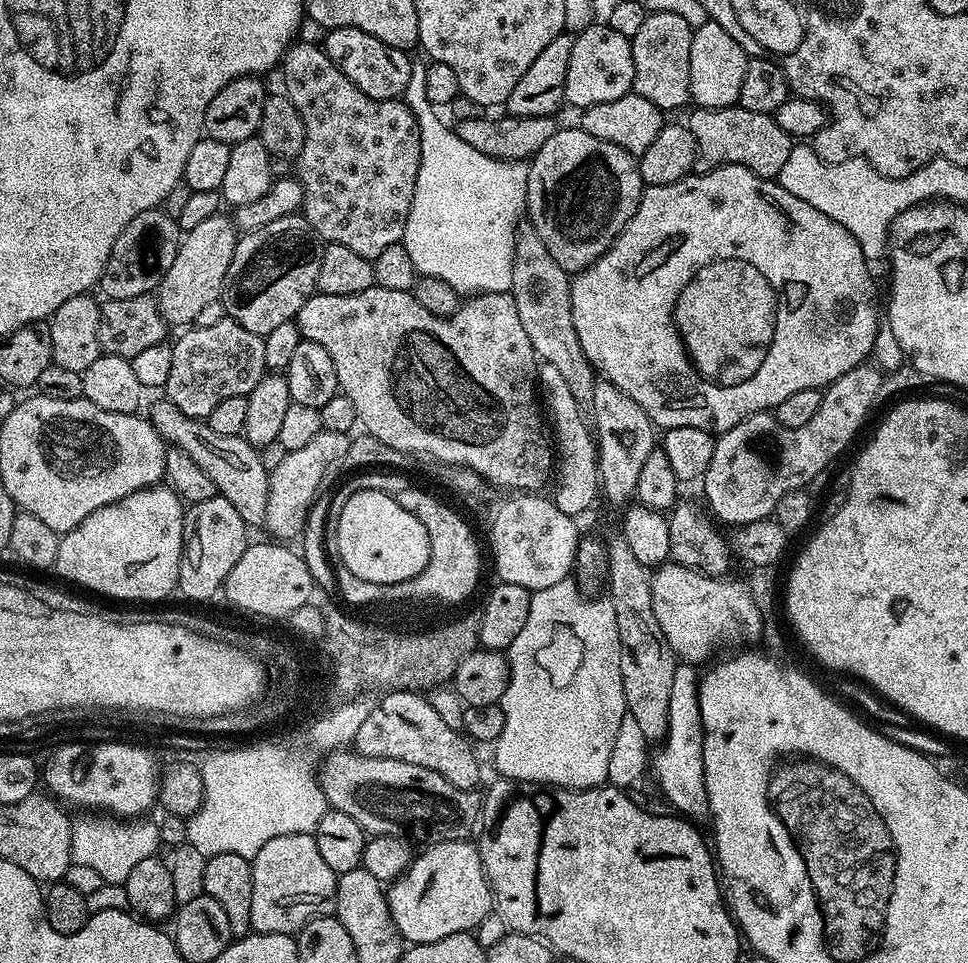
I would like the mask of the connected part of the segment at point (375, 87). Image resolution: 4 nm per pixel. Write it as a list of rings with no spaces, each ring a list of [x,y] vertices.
[[[333,28],[322,40],[324,53],[332,59],[334,66],[362,90],[375,100],[394,100],[403,97],[406,86],[412,77],[413,61],[408,60],[409,53],[402,48],[386,46],[378,38],[366,34],[357,28]]]

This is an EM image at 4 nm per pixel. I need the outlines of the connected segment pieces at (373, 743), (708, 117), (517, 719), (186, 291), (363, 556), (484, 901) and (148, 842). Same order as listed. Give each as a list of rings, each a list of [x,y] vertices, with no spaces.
[[[392,690],[381,696],[384,697],[373,703],[366,722],[358,726],[355,751],[370,758],[386,758],[410,762],[414,766],[426,766],[426,770],[442,774],[446,782],[454,782],[454,786],[459,788],[472,790],[477,787],[476,783],[480,780],[480,760],[472,749],[475,747],[467,735],[446,726],[446,722],[438,718],[438,710],[434,710],[427,695],[416,690]]]
[[[739,106],[731,108],[697,108],[691,109],[686,127],[694,134],[696,143],[697,173],[710,172],[727,164],[737,164],[748,168],[763,180],[776,180],[786,158],[790,158],[793,137],[778,126],[775,115],[767,112],[755,112]]]
[[[569,578],[569,579],[567,579],[567,580],[563,580],[563,581],[562,581],[562,582],[558,582],[558,583],[557,583],[557,584],[555,584],[555,585],[554,585],[554,586],[546,586],[546,590],[538,590],[538,591],[537,591],[537,592],[533,592],[533,593],[532,593],[532,601],[531,601],[531,602],[530,602],[530,614],[526,614],[526,626],[522,626],[522,631],[520,631],[520,632],[519,632],[519,634],[518,634],[518,638],[514,638],[514,642],[513,642],[513,643],[512,643],[512,644],[511,644],[511,645],[510,645],[510,647],[508,647],[508,651],[507,651],[507,653],[506,653],[506,659],[507,659],[507,662],[508,662],[508,685],[507,685],[507,686],[506,686],[506,690],[505,690],[505,691],[504,691],[504,693],[503,693],[503,694],[502,694],[502,698],[501,698],[501,699],[500,699],[500,703],[499,703],[499,705],[500,705],[500,709],[501,709],[501,710],[502,710],[502,714],[503,714],[503,715],[504,715],[504,725],[503,725],[503,726],[502,726],[502,734],[501,734],[501,735],[500,735],[500,736],[499,736],[499,737],[498,737],[498,739],[496,739],[496,740],[495,740],[495,742],[494,742],[494,749],[495,749],[495,748],[496,748],[496,768],[497,768],[497,770],[498,770],[498,771],[500,771],[500,772],[497,772],[497,773],[499,773],[499,775],[500,775],[500,776],[501,776],[501,777],[503,777],[503,779],[506,779],[506,780],[524,780],[524,781],[526,781],[526,782],[527,782],[527,784],[542,784],[542,785],[545,785],[545,786],[551,786],[551,787],[553,787],[553,788],[599,788],[599,787],[601,787],[601,785],[603,785],[603,784],[604,784],[604,783],[605,783],[605,781],[607,781],[607,779],[608,779],[608,776],[607,776],[607,770],[608,770],[608,769],[609,769],[609,759],[610,759],[610,750],[612,750],[612,749],[613,749],[613,745],[614,745],[614,740],[615,740],[615,739],[616,739],[616,737],[617,737],[617,735],[618,735],[618,728],[619,728],[619,727],[620,727],[620,725],[621,725],[621,723],[622,723],[622,718],[623,718],[623,716],[624,716],[624,715],[626,715],[626,714],[628,714],[628,707],[627,707],[627,706],[626,706],[626,694],[625,694],[625,693],[624,693],[624,691],[623,691],[623,690],[622,690],[622,666],[621,666],[621,665],[620,665],[620,643],[619,643],[619,642],[618,642],[618,622],[617,622],[617,621],[616,621],[616,620],[615,620],[615,612],[614,612],[614,606],[613,606],[613,605],[612,605],[612,601],[611,601],[611,600],[609,600],[609,599],[608,599],[608,598],[603,598],[603,600],[592,600],[592,599],[596,599],[596,598],[589,598],[589,597],[588,597],[588,596],[587,596],[587,595],[585,595],[585,593],[584,593],[584,592],[583,592],[583,591],[581,591],[581,589],[580,589],[580,588],[579,588],[579,587],[578,587],[578,585],[577,585],[577,583],[576,583],[576,581],[575,581],[575,579],[572,579],[572,578]]]
[[[231,215],[206,218],[194,230],[183,233],[180,249],[158,289],[160,312],[169,325],[191,325],[205,307],[221,299],[224,279],[234,258],[238,229]]]
[[[362,490],[354,494],[338,520],[338,547],[346,570],[366,582],[401,584],[412,580],[430,558],[430,538],[426,526],[402,510],[395,495],[387,491]]]
[[[471,839],[447,840],[441,844],[430,844],[424,852],[415,857],[411,866],[401,876],[391,881],[386,895],[390,914],[398,926],[400,937],[409,945],[438,942],[450,934],[472,932],[493,911],[492,889],[488,887],[488,878],[480,861],[480,849]]]
[[[84,814],[72,826],[72,859],[84,868],[93,868],[108,884],[123,886],[126,878],[130,878],[130,870],[142,862],[142,858],[150,858],[161,851],[159,823],[148,821],[148,818],[113,818],[108,814]]]

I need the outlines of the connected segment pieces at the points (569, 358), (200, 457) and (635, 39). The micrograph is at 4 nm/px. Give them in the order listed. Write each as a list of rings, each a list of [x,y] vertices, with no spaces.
[[[524,218],[516,225],[516,241],[514,242],[514,270],[512,271],[512,301],[516,304],[518,318],[522,318],[522,326],[526,330],[526,338],[530,338],[530,346],[536,351],[543,363],[555,366],[558,374],[566,378],[566,386],[570,386],[570,394],[582,406],[591,405],[597,379],[594,369],[584,357],[580,343],[572,329],[572,285],[569,273],[563,272],[550,258],[546,244],[538,234],[532,231],[531,220]]]
[[[167,398],[160,401],[152,408],[150,413],[152,425],[156,428],[161,440],[169,445],[186,450],[210,478],[214,478],[217,493],[230,501],[234,510],[242,514],[244,523],[249,526],[263,525],[266,518],[266,498],[268,497],[269,469],[265,468],[264,461],[243,436],[227,436],[214,434],[210,426],[203,419],[188,417]]]
[[[649,12],[638,34],[630,37],[634,54],[634,82],[632,92],[654,102],[660,111],[671,114],[691,101],[690,94],[690,42],[693,28],[679,14]]]

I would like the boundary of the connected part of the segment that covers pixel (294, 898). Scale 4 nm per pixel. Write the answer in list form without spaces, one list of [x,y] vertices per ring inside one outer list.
[[[299,832],[282,834],[282,838],[270,838],[252,861],[252,897],[250,898],[250,922],[256,932],[299,933],[301,926],[315,916],[331,916],[336,911],[336,882],[338,875],[319,854],[315,835]]]

